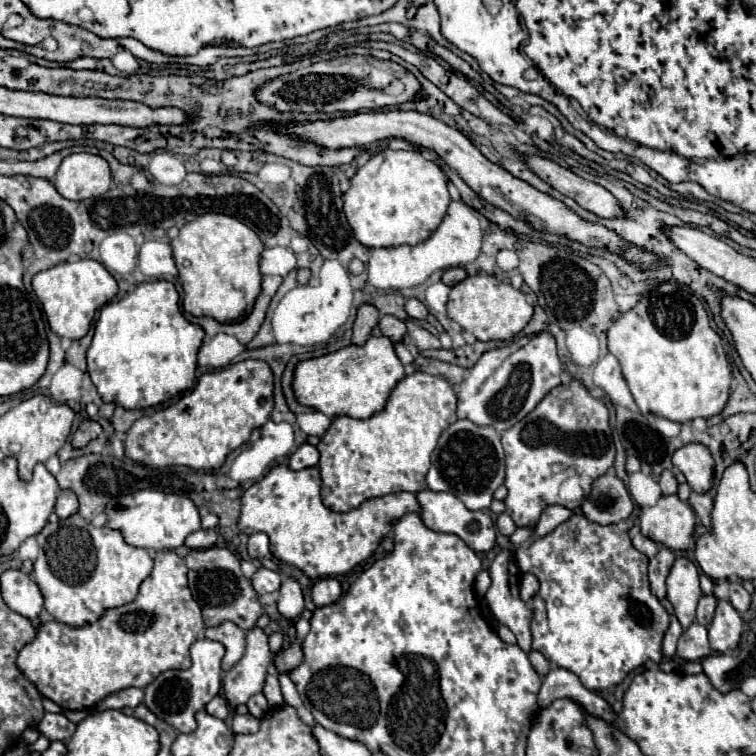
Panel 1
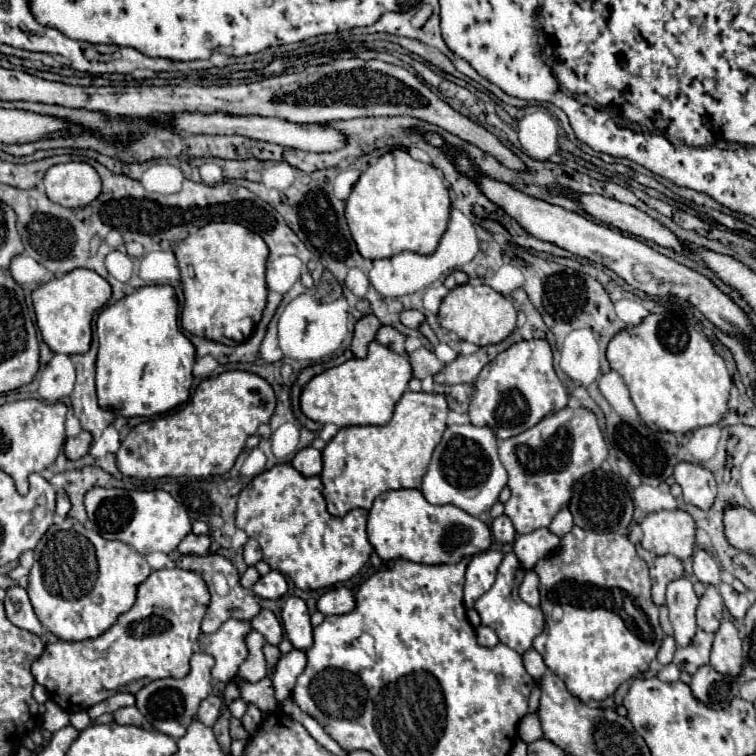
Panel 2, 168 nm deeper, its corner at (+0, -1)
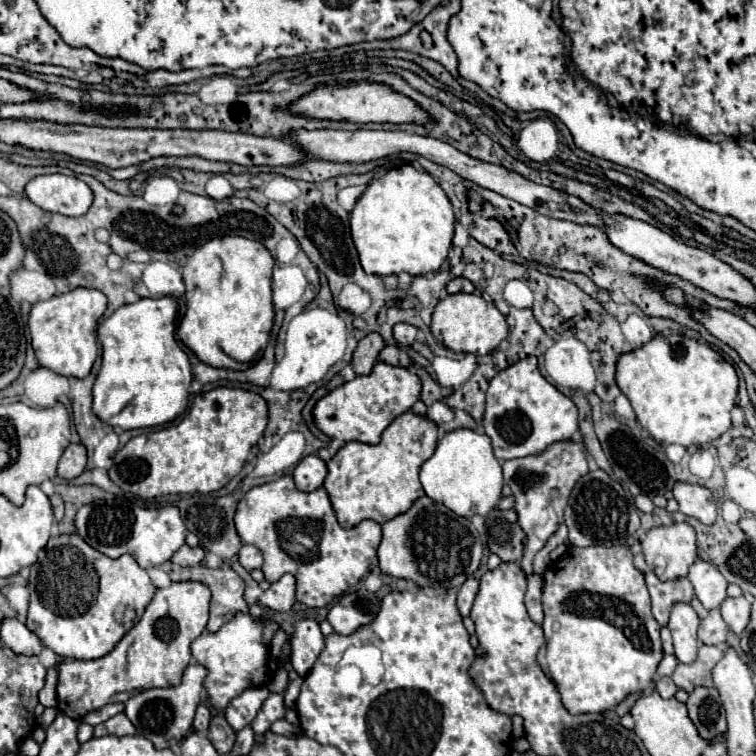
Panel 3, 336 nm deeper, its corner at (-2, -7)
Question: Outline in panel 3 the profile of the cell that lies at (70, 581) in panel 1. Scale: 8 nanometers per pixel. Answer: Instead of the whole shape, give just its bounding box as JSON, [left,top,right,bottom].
[27,535,155,661]

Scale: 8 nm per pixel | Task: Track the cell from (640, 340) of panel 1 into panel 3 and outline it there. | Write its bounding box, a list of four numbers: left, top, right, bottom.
[617,333,738,447]

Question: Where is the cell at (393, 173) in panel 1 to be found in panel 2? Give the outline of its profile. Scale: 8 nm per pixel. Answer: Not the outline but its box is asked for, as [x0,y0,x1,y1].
[345,149,449,259]

